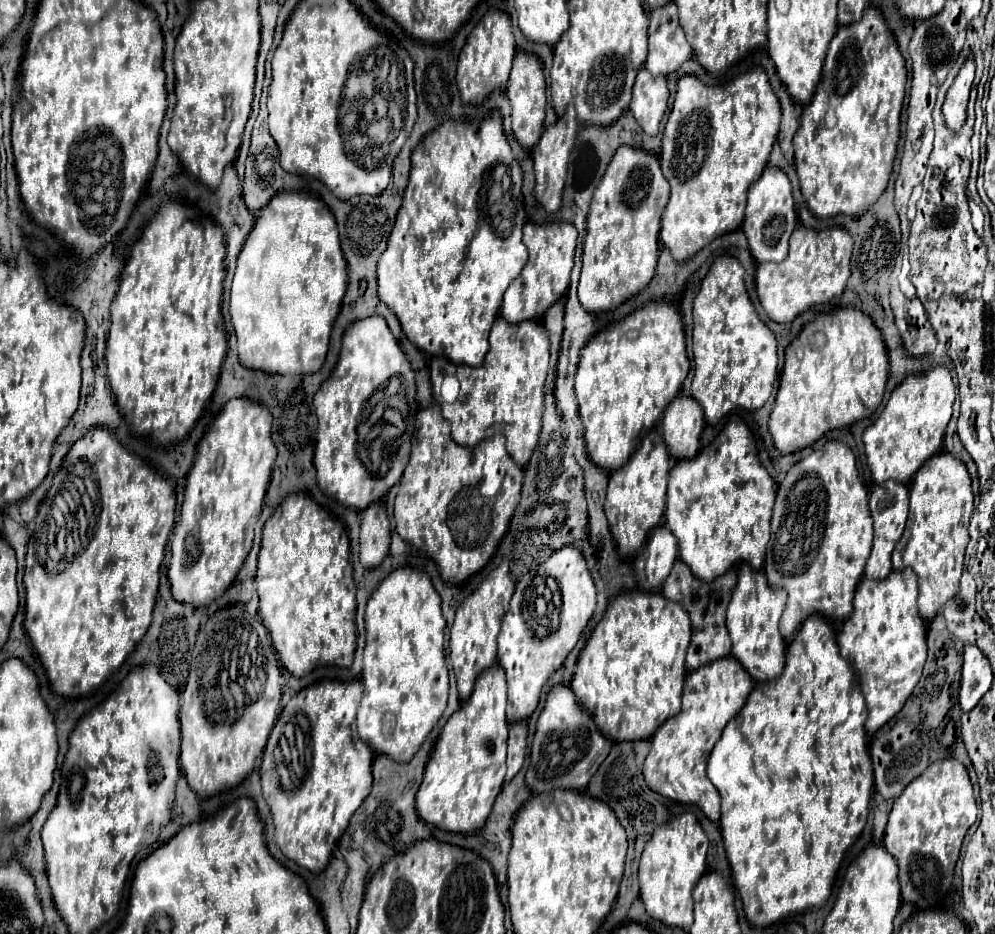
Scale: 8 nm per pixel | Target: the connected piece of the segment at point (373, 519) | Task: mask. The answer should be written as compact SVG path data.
M374 501L364 511L360 511L360 563L366 569L378 567L386 557L388 547L390 547L390 523L386 517L386 509L382 501Z

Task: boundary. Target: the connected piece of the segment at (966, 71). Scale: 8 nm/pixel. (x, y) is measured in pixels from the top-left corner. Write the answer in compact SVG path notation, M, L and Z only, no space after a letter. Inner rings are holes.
M968 61L962 71L958 73L956 81L946 93L946 101L942 105L942 115L946 121L946 127L950 131L958 131L964 127L966 121L966 105L968 105L968 95L970 95L970 85L974 79L974 63Z

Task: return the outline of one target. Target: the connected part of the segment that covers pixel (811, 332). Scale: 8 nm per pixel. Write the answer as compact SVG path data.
M842 307L842 311L828 313L828 317L824 313L818 313L816 319L802 329L802 333L798 335L798 339L794 339L786 347L786 363L784 363L784 369L782 369L782 375L780 375L780 387L778 387L778 395L776 395L776 401L774 401L774 409L772 409L772 415L770 415L770 433L772 433L774 445L778 447L780 453L792 453L792 451L798 451L798 449L802 449L806 445L812 445L816 439L820 439L822 435L826 435L832 429L850 427L852 423L856 423L856 421L872 415L878 409L878 405L882 403L886 379L888 379L888 351L886 351L882 333L878 331L878 327L874 325L874 321L866 313L862 313L862 311L854 309L854 307Z

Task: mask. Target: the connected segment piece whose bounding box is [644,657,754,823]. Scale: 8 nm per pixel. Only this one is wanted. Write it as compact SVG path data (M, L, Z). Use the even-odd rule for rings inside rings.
M734 657L716 659L688 673L682 691L680 713L670 717L650 737L650 753L644 761L646 785L666 799L698 805L710 821L718 823L720 795L712 781L708 781L706 763L714 745L722 737L726 723L742 709L752 687L752 677L748 677L748 671Z

